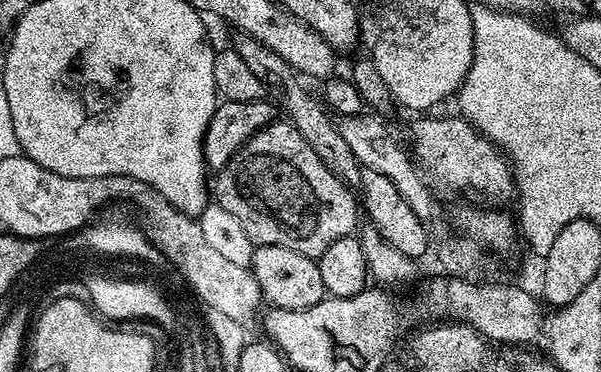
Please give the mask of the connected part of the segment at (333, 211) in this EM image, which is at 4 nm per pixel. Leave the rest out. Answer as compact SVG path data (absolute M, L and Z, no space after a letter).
M285 119L275 120L273 125L265 125L252 139L230 158L223 169L217 170L212 181L212 193L216 196L216 204L224 207L229 214L236 215L240 224L247 232L248 239L255 246L275 245L288 247L305 257L315 259L336 239L351 236L359 228L360 201L355 190L337 177L324 159L312 149L308 139L296 131L296 127Z

